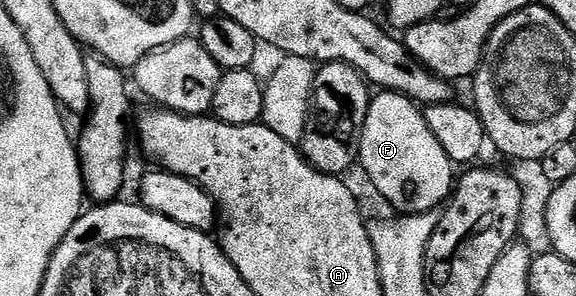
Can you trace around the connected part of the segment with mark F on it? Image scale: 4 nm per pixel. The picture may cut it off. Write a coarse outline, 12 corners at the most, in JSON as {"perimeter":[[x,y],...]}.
{"perimeter":[[399,92],[372,97],[359,164],[400,215],[438,209],[455,165]]}

